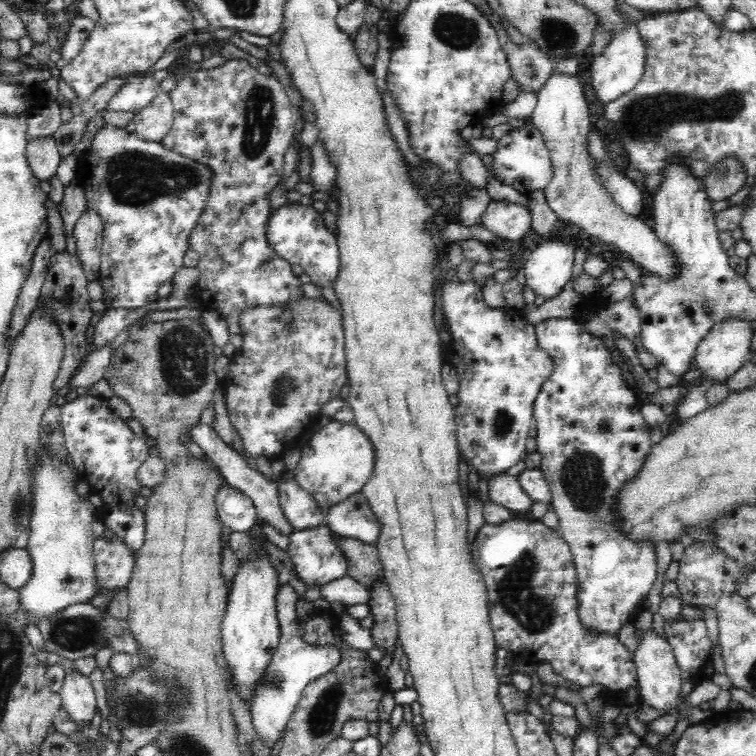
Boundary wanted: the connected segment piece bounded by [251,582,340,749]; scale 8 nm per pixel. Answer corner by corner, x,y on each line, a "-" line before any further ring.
289,583
279,584
276,592
276,619
279,620
279,645
274,651
267,669
254,694
251,708
251,722
258,738
263,738
267,748
272,748
284,736
288,722
304,688
318,676
330,672
340,662
340,651
332,645
312,646
300,636
299,621
296,615
296,603
301,597

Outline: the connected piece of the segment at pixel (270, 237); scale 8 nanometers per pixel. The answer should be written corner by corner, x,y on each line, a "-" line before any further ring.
287,202
272,212
267,221
267,242
271,250
284,258
298,272
304,272
312,277
318,287
333,288
340,268
340,250
334,235
325,224
323,214
318,213
312,205
304,206
299,202

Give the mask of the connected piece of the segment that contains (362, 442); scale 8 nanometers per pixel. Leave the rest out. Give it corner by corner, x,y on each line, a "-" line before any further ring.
330,420
299,449
295,459
295,481
326,512
363,488
372,474
375,452
371,440
354,422

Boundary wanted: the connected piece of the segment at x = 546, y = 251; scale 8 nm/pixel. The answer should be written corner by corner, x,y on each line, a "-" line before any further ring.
553,239
538,244
524,260
525,283
546,300
556,296
570,280
579,251
572,242

